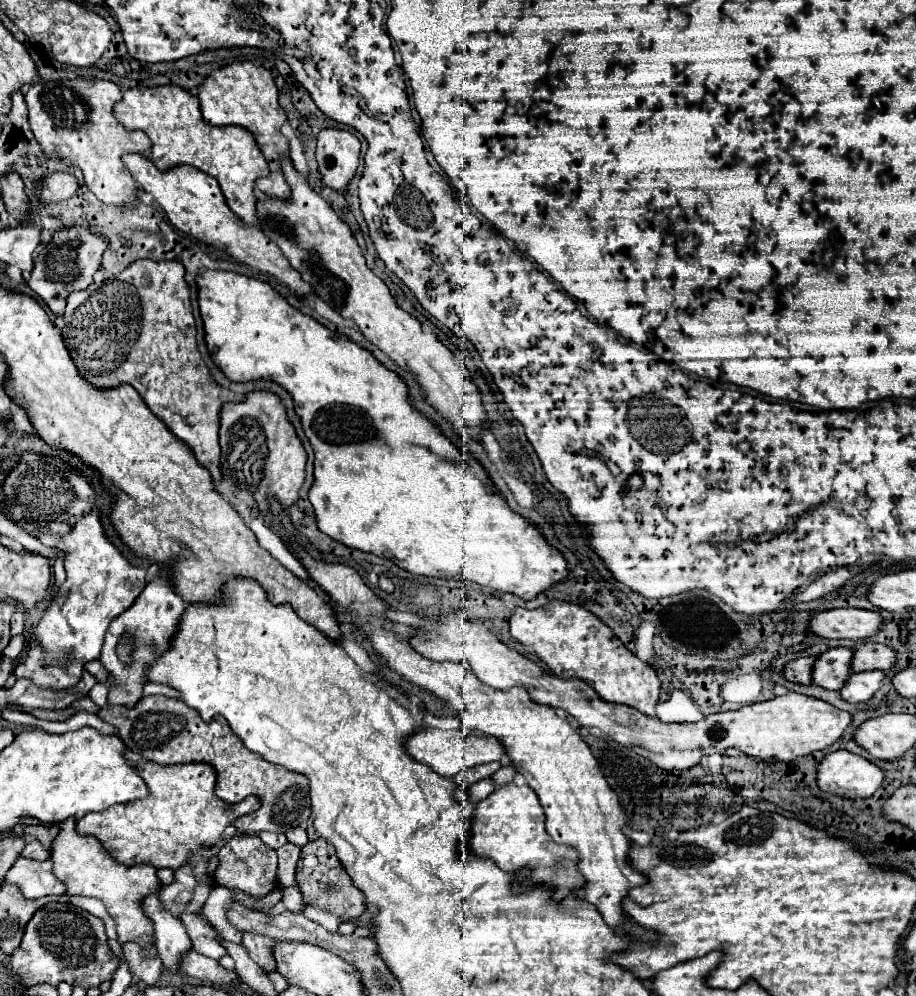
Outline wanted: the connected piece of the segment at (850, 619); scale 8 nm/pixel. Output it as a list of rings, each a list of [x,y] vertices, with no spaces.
[[[832,608],[816,614],[810,620],[810,626],[812,632],[822,638],[848,638],[848,640],[864,642],[880,632],[884,620],[876,610]]]

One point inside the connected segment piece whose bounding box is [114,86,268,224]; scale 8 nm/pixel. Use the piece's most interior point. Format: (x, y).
(171, 118)

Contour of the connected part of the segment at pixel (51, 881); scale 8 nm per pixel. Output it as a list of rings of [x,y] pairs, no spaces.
[[[18,856],[16,864],[4,876],[4,882],[16,884],[24,898],[42,898],[48,894],[66,894],[64,884],[52,872],[52,860],[30,860]]]

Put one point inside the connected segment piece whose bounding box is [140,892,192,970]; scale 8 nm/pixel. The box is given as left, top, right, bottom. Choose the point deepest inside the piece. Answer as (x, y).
(170, 938)

